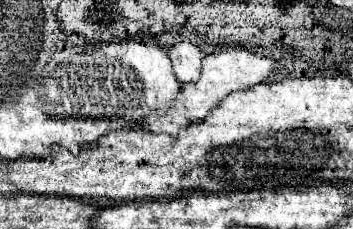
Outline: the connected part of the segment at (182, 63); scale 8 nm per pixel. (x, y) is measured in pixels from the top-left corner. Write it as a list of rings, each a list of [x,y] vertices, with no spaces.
[[[183,40],[183,42],[173,44],[167,52],[171,56],[171,64],[173,64],[173,70],[175,70],[175,78],[179,82],[193,82],[193,80],[199,78],[203,52],[195,44]]]

